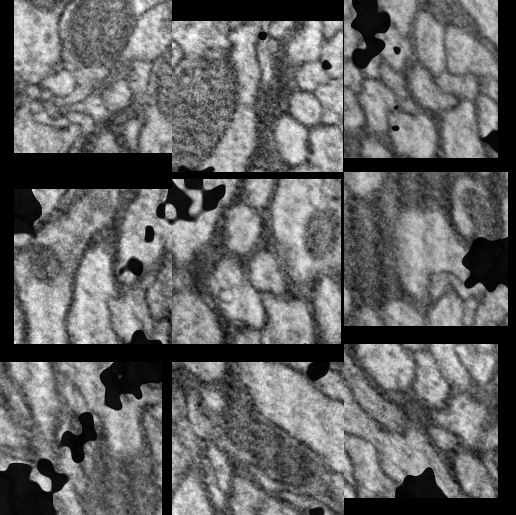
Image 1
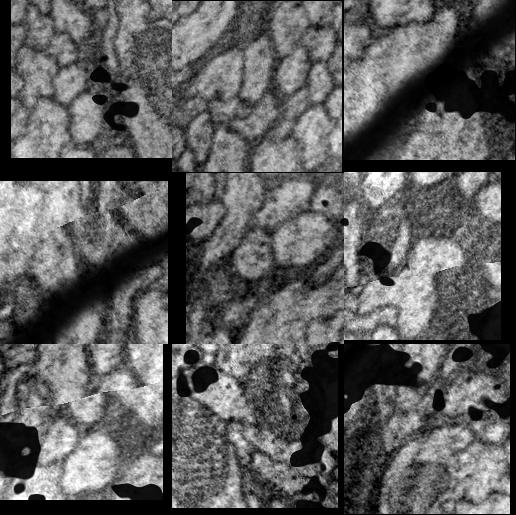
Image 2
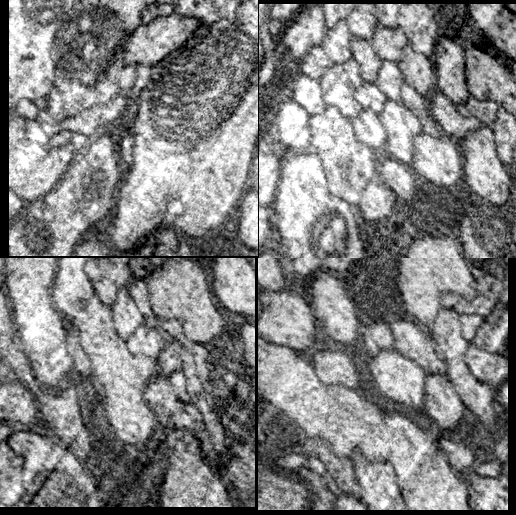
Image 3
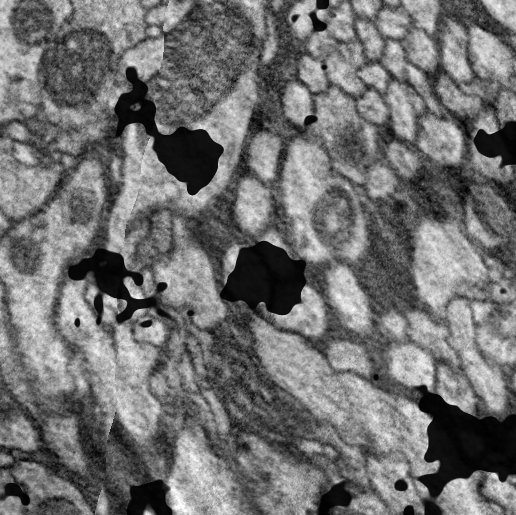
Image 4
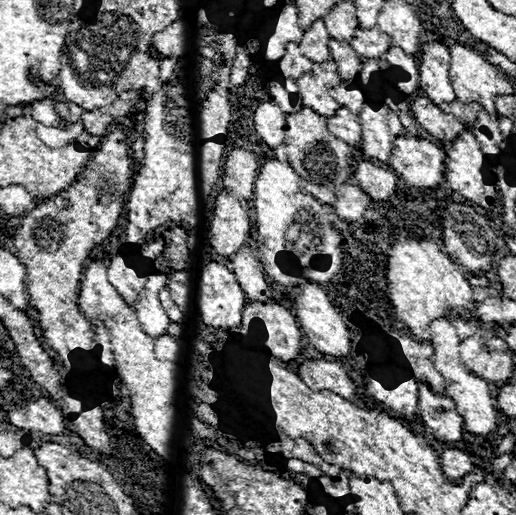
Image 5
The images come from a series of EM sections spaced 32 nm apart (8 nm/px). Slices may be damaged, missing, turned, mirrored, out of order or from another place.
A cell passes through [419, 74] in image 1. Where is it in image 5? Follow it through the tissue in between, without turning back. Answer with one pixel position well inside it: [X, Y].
[445, 127]

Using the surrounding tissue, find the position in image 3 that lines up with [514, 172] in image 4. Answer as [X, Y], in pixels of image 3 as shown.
[511, 194]

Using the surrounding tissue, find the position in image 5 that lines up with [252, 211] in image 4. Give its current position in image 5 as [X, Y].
[228, 229]

